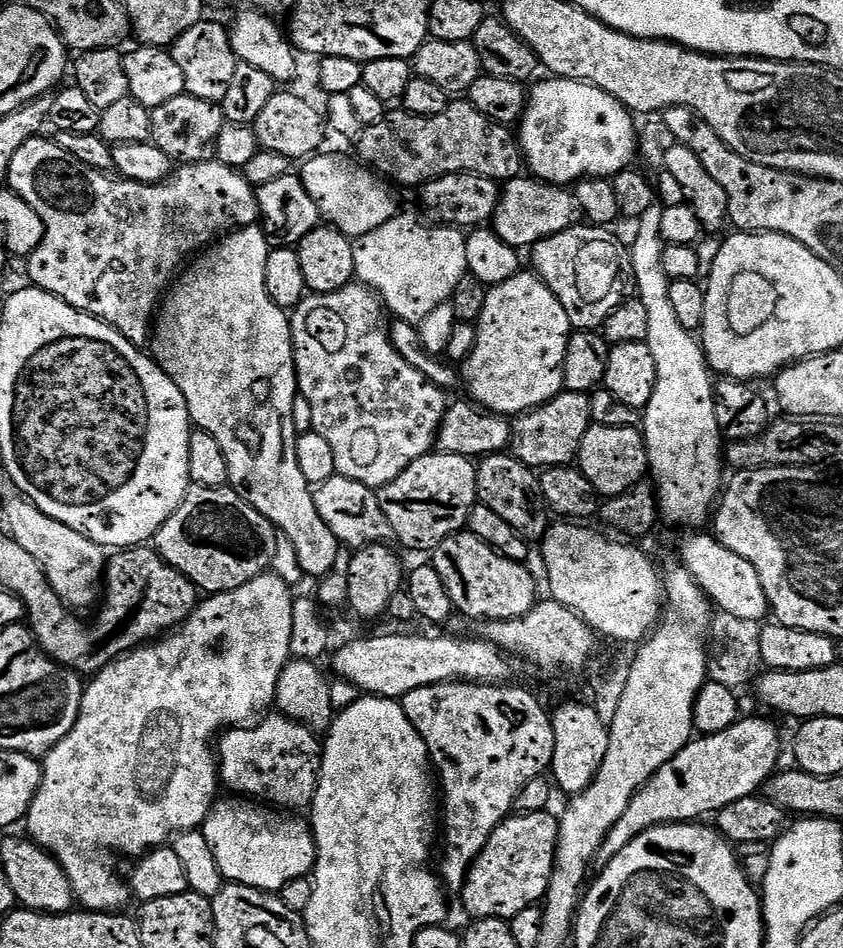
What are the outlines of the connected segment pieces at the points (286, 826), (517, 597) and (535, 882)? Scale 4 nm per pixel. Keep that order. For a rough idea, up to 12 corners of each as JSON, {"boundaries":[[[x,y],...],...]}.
{"boundaries":[[[217,799],[202,825],[225,881],[279,893],[313,875],[309,821]],[[473,532],[432,549],[453,609],[475,622],[538,603],[529,565]],[[551,811],[496,827],[464,883],[469,917],[511,921],[548,895]]]}

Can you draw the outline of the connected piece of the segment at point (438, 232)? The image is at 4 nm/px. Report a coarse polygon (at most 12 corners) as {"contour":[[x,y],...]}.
{"contour":[[397,214],[352,240],[355,279],[418,326],[466,275],[459,228]]}

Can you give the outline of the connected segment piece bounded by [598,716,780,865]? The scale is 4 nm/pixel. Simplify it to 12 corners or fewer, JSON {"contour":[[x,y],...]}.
{"contour":[[760,716],[700,736],[636,791],[598,857],[755,796],[780,732]]}

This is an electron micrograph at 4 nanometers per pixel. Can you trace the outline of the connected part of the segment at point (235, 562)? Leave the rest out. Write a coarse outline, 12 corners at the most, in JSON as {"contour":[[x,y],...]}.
{"contour":[[189,487],[154,551],[204,594],[269,571],[275,526]]}

